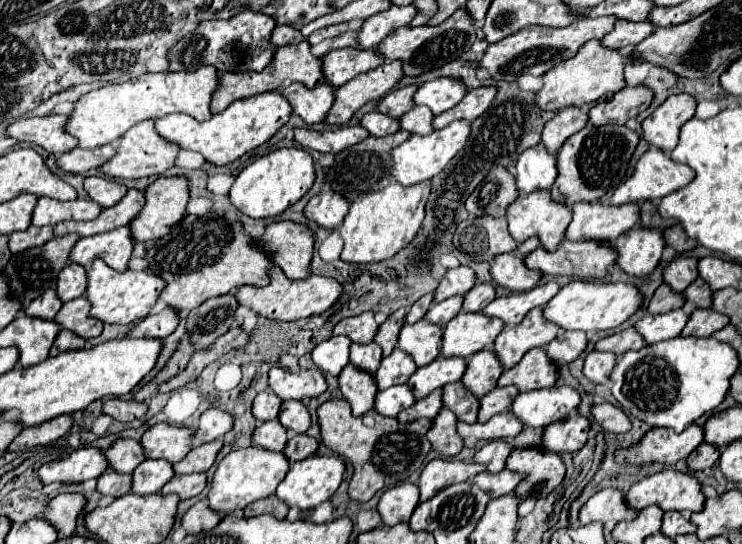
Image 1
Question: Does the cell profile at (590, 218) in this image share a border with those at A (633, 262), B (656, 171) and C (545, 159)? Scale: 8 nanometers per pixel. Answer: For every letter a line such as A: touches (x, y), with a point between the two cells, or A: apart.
A: touches (624, 232)
B: touches (621, 203)
C: apart

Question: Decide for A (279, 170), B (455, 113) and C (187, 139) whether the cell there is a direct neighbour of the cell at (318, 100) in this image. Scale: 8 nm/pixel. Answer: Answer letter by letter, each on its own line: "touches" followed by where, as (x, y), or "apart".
A: apart
B: apart
C: touches (285, 102)

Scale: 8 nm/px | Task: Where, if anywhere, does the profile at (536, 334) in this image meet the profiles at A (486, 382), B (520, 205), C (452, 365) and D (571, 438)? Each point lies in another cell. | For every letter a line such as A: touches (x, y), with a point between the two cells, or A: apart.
A: touches (498, 358)
B: apart
C: apart
D: apart

